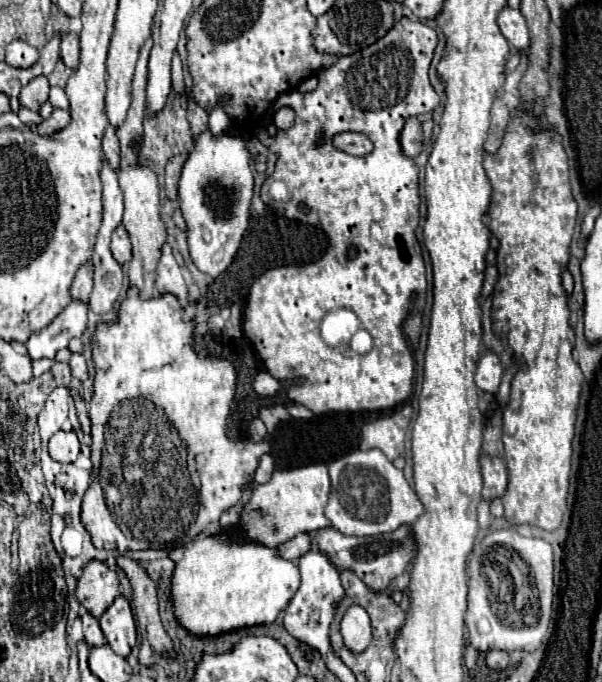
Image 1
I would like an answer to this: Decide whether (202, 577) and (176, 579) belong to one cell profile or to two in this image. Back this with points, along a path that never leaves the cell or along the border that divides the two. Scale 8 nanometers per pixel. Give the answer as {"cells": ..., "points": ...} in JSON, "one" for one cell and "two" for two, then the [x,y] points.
{"cells":"one","points":[[189,584]]}

